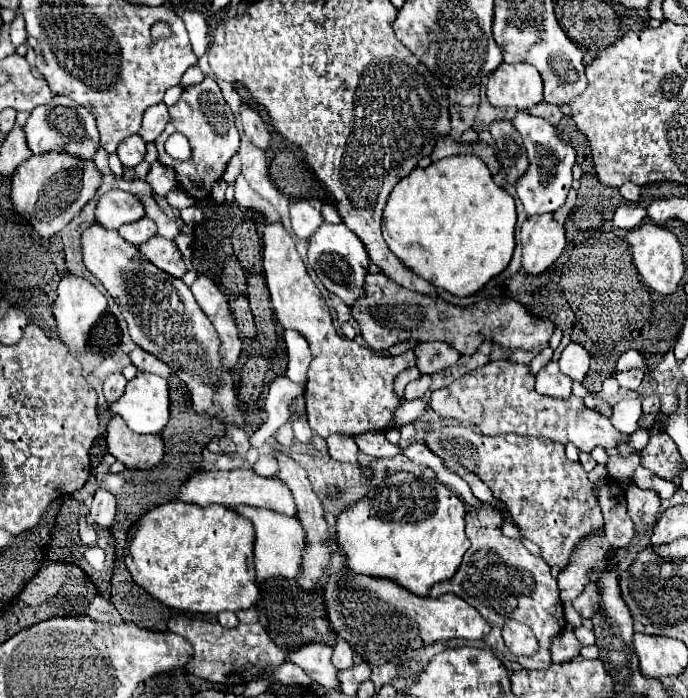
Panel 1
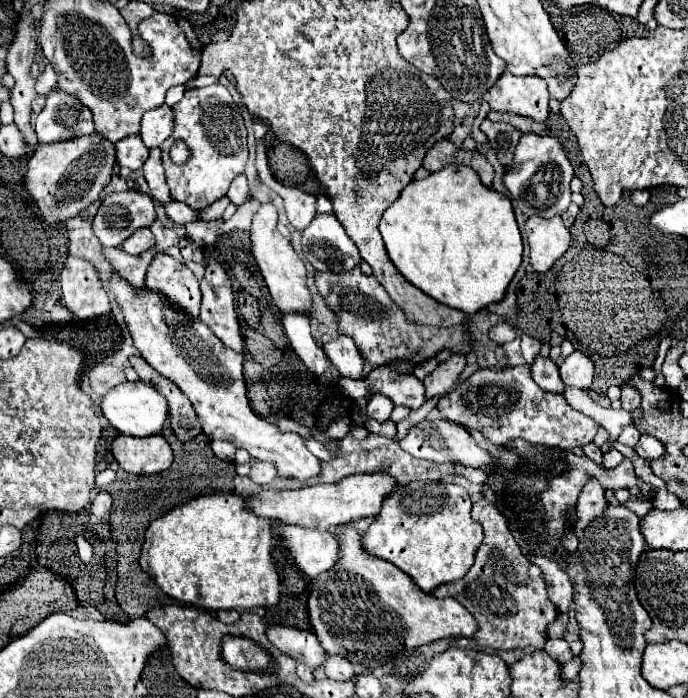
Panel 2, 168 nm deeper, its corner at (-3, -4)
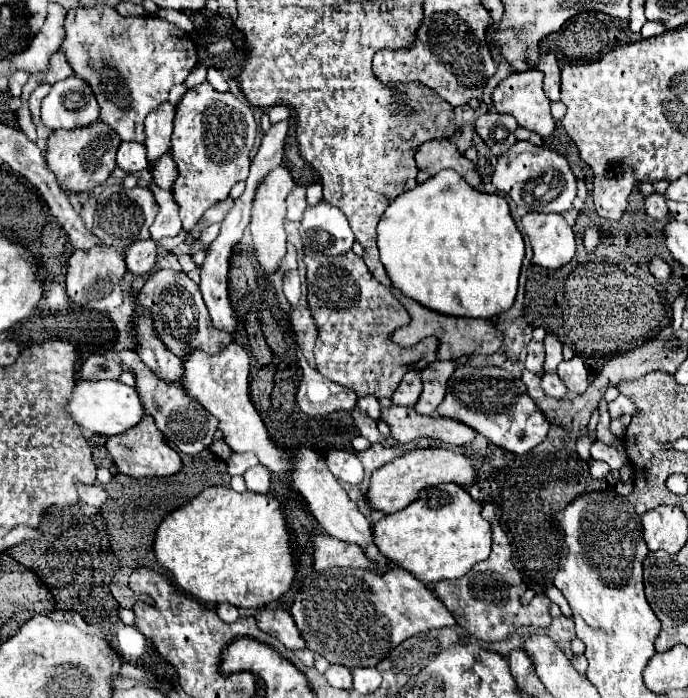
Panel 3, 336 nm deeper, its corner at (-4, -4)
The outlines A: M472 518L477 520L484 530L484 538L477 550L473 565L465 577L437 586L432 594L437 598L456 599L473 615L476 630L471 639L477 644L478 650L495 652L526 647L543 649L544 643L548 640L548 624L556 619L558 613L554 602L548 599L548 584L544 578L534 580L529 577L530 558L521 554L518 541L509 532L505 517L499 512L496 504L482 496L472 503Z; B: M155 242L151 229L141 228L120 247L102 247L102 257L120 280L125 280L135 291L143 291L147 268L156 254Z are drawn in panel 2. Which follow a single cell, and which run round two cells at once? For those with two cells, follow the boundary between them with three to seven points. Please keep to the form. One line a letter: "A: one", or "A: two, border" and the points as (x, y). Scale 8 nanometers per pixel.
A: one
B: two, border (119, 248), (128, 254), (134, 255), (142, 254), (153, 248)

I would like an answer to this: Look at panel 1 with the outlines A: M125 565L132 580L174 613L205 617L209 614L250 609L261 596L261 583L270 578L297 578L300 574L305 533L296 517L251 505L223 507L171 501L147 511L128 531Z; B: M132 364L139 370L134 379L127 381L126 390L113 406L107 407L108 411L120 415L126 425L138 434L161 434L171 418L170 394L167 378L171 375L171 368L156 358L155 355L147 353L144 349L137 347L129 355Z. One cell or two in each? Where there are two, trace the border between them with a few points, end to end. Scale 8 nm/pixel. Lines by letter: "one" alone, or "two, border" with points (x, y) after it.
A: two, border (231, 508), (245, 517), (252, 526), (253, 569), (260, 584)
B: two, border (139, 372), (153, 372), (166, 378)

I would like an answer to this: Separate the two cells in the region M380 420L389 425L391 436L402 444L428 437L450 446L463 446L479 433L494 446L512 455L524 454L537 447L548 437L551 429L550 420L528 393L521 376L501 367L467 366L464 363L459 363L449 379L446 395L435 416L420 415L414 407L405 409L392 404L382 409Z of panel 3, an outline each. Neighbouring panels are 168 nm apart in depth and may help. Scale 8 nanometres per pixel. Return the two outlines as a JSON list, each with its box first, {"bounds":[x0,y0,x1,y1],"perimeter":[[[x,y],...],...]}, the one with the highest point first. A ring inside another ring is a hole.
[{"bounds":[437,363,551,454],"perimeter":[[[459,363],[449,379],[446,395],[437,407],[437,416],[455,419],[484,435],[500,450],[524,454],[542,443],[551,424],[528,393],[521,376],[496,366],[467,366]]]},{"bounds":[380,405,477,446],"perimeter":[[[393,405],[387,409],[382,409],[380,420],[388,424],[391,429],[391,436],[395,441],[402,444],[409,444],[409,442],[422,439],[423,437],[429,439],[436,439],[437,441],[448,443],[450,446],[463,446],[475,439],[477,432],[470,428],[470,426],[455,421],[455,419],[444,418],[441,416],[427,416],[420,415],[414,410],[414,407],[407,409],[403,406]]]}]

